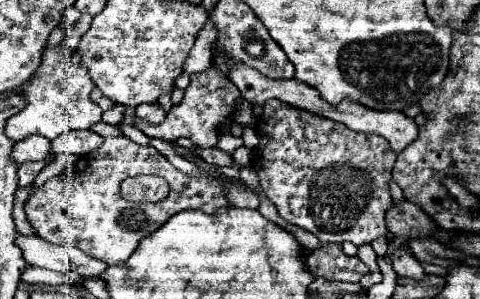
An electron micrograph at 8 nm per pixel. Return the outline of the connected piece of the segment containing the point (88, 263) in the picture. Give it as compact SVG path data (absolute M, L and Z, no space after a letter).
M19 235L17 245L21 247L25 261L35 267L45 267L45 269L59 271L59 273L77 271L83 277L99 277L107 269L107 263L85 255L77 247L53 245L41 237Z

